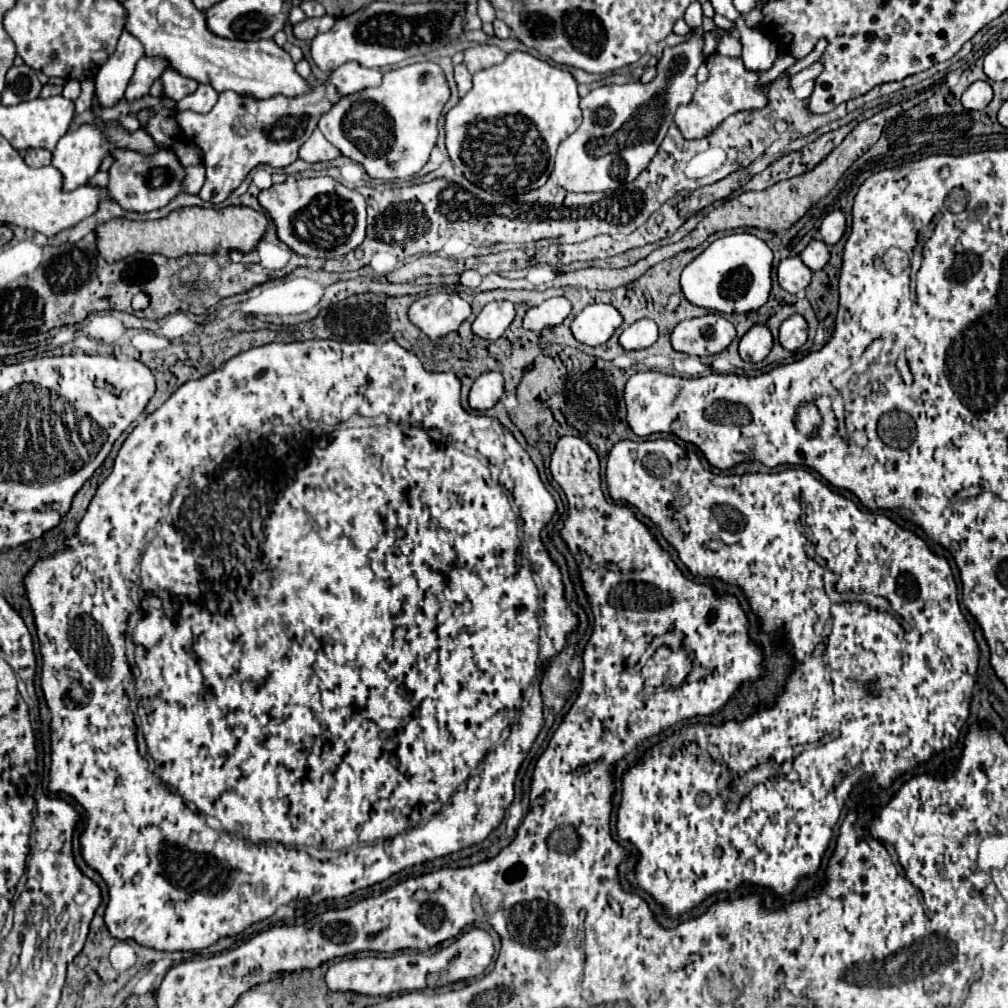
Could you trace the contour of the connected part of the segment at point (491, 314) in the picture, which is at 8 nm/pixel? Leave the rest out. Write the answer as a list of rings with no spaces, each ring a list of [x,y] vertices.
[[[492,301],[478,313],[472,323],[472,331],[482,339],[494,341],[508,329],[514,315],[516,311],[510,301]]]

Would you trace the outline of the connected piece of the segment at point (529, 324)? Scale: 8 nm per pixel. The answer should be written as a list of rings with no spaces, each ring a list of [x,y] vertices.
[[[552,297],[536,307],[530,307],[522,323],[524,323],[524,329],[540,331],[544,327],[560,325],[570,315],[570,311],[572,311],[572,305],[566,297]]]

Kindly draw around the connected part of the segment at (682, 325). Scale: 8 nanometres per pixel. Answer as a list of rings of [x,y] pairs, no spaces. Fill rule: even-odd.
[[[716,313],[680,321],[670,335],[672,347],[688,355],[720,353],[730,345],[734,337],[736,337],[734,325]]]

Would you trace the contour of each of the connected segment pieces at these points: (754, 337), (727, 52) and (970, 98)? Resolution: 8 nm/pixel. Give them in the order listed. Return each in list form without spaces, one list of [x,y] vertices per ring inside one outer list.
[[[754,325],[740,339],[740,357],[748,363],[762,361],[772,349],[772,333],[766,325]]]
[[[724,33],[724,35],[720,37],[720,41],[718,41],[716,51],[718,51],[720,55],[724,55],[724,57],[738,59],[738,57],[742,55],[742,45],[740,45],[738,39],[732,39],[732,37],[728,37],[728,35]]]
[[[986,81],[972,83],[962,95],[964,109],[984,109],[990,101],[992,101],[992,87]]]

